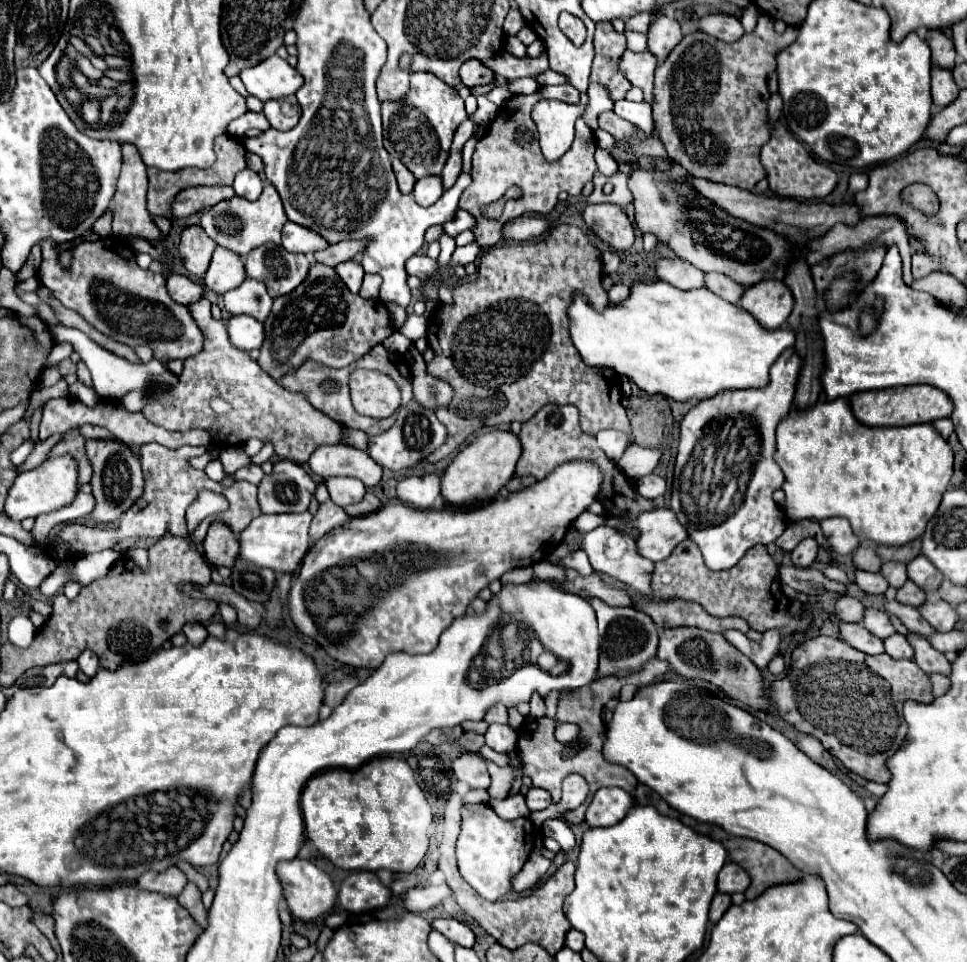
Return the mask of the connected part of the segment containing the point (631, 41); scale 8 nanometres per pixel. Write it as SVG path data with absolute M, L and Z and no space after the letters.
M628 29L624 33L628 39L628 45L634 45L634 51L646 51L646 35L636 33L636 31L628 31Z

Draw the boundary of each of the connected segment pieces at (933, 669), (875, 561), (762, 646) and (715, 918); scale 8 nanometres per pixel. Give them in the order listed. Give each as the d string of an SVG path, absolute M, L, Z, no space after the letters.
M910 635L908 641L912 643L916 655L914 661L918 663L918 667L922 671L926 671L928 675L932 673L942 673L942 675L950 675L950 661L944 657L944 653L936 651L924 637L920 635Z
M870 539L862 541L854 553L854 563L862 571L872 571L872 573L880 571L882 559L878 559L878 555L876 555L876 543L870 543Z
M726 631L724 633L726 639L730 639L730 643L744 653L748 659L752 659L760 669L766 669L768 663L780 655L780 633L778 631L770 631L770 637L764 635L762 641L750 641L744 633L738 631Z
M716 893L712 899L712 907L710 907L710 921L718 923L720 917L726 913L726 909L730 907L730 895L726 893Z

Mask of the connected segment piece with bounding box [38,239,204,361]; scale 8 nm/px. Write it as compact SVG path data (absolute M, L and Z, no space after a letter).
M42 239L42 265L38 269L40 283L52 291L52 295L66 307L80 313L94 329L112 337L118 343L128 347L148 345L154 351L154 359L172 361L172 359L188 359L190 355L202 351L204 335L196 321L192 319L186 305L170 299L166 291L166 277L160 271L140 269L134 259L134 251L126 241L78 241L72 251L72 263L68 269L60 263L60 251L56 249L54 239Z

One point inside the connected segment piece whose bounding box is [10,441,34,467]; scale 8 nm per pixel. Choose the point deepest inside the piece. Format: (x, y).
(19, 456)

